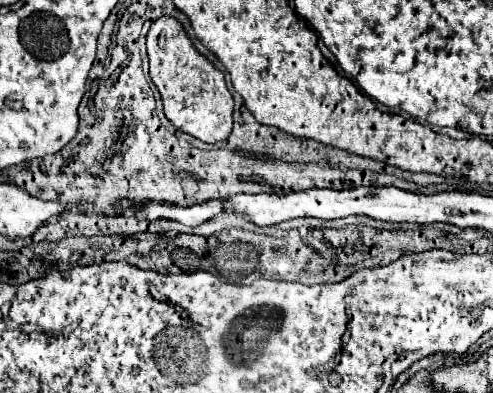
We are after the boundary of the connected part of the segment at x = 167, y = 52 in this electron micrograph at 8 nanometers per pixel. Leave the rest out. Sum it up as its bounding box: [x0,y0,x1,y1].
[147,17,233,143]

